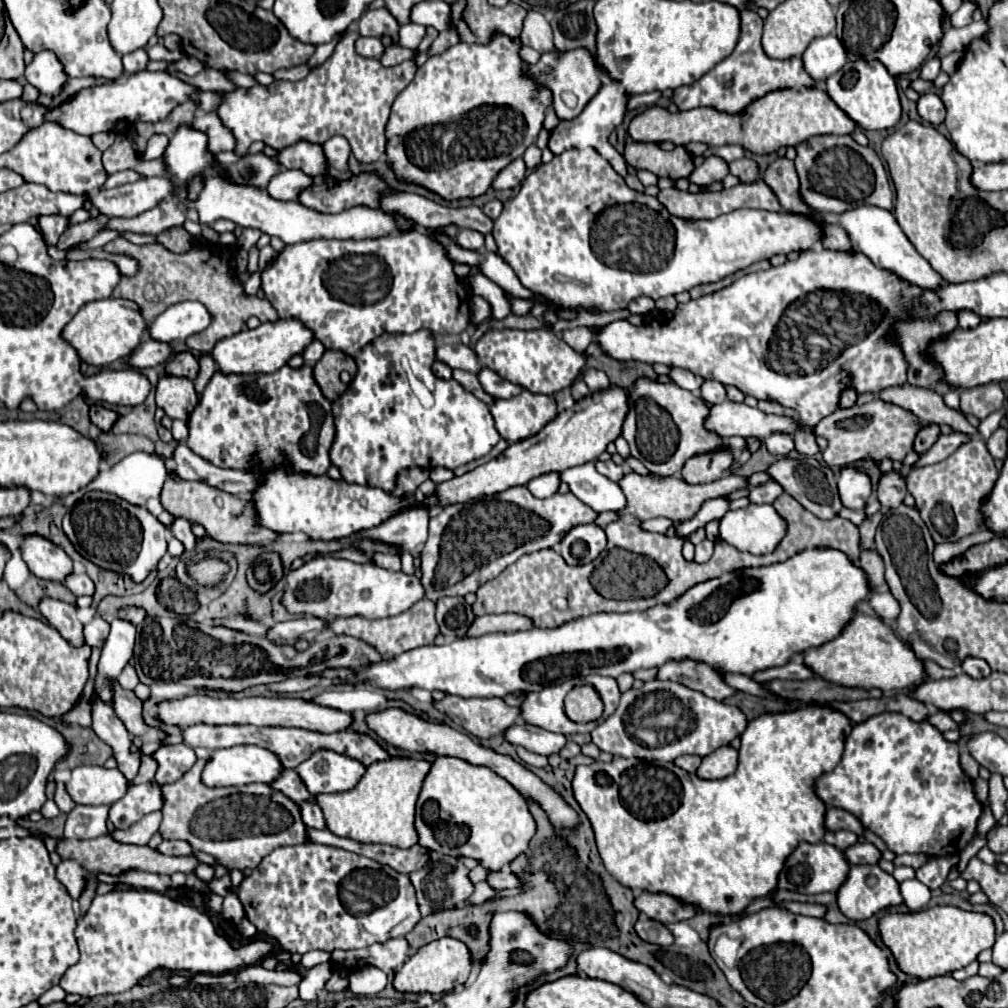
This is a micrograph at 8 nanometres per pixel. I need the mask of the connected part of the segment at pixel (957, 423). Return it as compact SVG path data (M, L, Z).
M911 384L891 386L891 390L881 390L879 398L885 402L891 402L891 404L897 404L905 410L911 410L923 422L949 424L957 432L977 436L977 428L967 424L967 420L961 412L947 408L941 394L933 392L931 388L919 388L919 386L911 386Z

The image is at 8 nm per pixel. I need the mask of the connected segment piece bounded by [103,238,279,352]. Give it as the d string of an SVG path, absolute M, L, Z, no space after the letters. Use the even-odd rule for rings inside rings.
M115 238L109 244L103 246L105 252L109 254L123 254L129 258L135 258L139 262L139 270L135 276L123 276L117 288L113 290L113 298L127 298L133 300L145 320L153 320L157 314L161 314L165 308L171 304L183 302L183 300L197 300L201 302L209 314L211 314L211 324L207 330L199 332L193 340L189 340L191 350L213 350L213 346L231 336L237 334L243 324L251 318L257 316L261 322L273 322L279 320L277 310L271 306L269 300L261 300L257 296L247 296L243 294L243 282L237 278L233 266L229 264L231 254L227 248L223 248L225 256L215 254L215 250L203 246L203 244L193 244L189 252L175 254L167 250L163 244L145 244L145 246L135 246L127 242L125 238ZM145 286L149 286L145 290ZM149 292L157 292L159 296L149 296ZM157 300L157 302L155 302Z

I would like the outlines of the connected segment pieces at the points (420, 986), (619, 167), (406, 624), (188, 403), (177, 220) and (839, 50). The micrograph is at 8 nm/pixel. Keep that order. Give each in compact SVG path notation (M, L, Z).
M439 938L431 944L421 946L397 972L393 978L393 988L397 992L433 992L433 994L441 994L441 992L451 992L455 986L461 986L467 982L467 976L471 972L471 958L469 958L469 950L463 942L455 940L455 938Z
M611 80L605 82L601 86L601 90L591 98L591 102L585 106L585 110L577 118L573 118L569 122L561 120L557 124L557 128L549 136L549 150L553 154L563 154L569 148L591 146L591 148L595 148L613 166L613 170L617 174L627 176L627 162L625 162L625 158L607 142L609 134L623 122L625 112L627 112L627 102L629 102L629 94L627 94L627 90L623 90L621 82L611 82Z
M423 598L423 600L415 602L415 606L411 606L409 610L405 610L405 612L401 612L397 616L389 616L389 618L381 618L381 620L367 620L367 618L361 618L361 616L335 618L335 620L327 620L325 626L327 626L327 630L331 630L335 634L353 636L353 638L359 638L359 640L367 642L381 656L397 656L397 654L407 652L411 648L433 644L433 640L440 632L435 619L435 611L435 602Z
M163 376L157 384L155 400L169 418L187 420L191 410L197 406L197 392L189 378Z
M161 202L157 208L143 212L137 218L111 218L107 230L137 232L137 234L161 234L171 226L183 226L185 212L177 202Z
M835 34L815 38L803 54L805 70L817 82L823 82L827 76L835 74L845 62L847 62L845 48Z

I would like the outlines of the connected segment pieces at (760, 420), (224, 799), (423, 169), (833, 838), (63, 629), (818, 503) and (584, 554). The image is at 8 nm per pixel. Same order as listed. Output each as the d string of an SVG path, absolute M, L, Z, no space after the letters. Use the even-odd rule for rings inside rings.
M725 400L717 406L711 406L711 414L705 422L711 432L719 436L743 436L743 438L759 438L765 440L767 436L781 432L781 434L795 434L801 424L797 418L789 416L775 416L765 414L759 408L751 408L747 404L737 404Z
M195 766L177 782L163 784L163 820L159 826L159 834L163 840L185 840L193 850L201 850L211 854L217 864L227 870L245 870L255 868L263 856L273 852L279 846L295 846L307 840L305 824L301 820L299 808L285 794L279 794L269 784L247 784L247 786L231 786L231 788L207 788L195 778Z
M493 34L487 44L455 44L417 68L413 82L393 102L387 122L385 154L397 180L423 186L447 202L477 198L491 188L499 170L535 144L543 128L545 110L551 106L551 90L535 86L535 80L523 74L525 62L519 50L521 38ZM491 136L497 136L495 142L489 148L483 146L483 140Z
M837 830L837 832L825 832L825 838L823 838L827 844L833 844L837 846L839 850L847 850L849 846L853 846L857 842L857 834L849 832L849 830Z
M45 598L39 604L39 612L47 618L47 622L73 646L83 646L83 624L77 618L77 610L75 606L61 602L61 600L53 600L53 598Z
M801 456L801 460L781 458L769 468L769 474L773 480L777 480L783 486L787 494L791 494L803 508L807 508L811 514L815 514L821 520L835 518L843 508L837 494L837 482L835 482L833 470L815 458L807 458L807 456Z
M597 524L575 526L559 544L559 554L569 566L583 566L593 562L605 550L607 538Z

